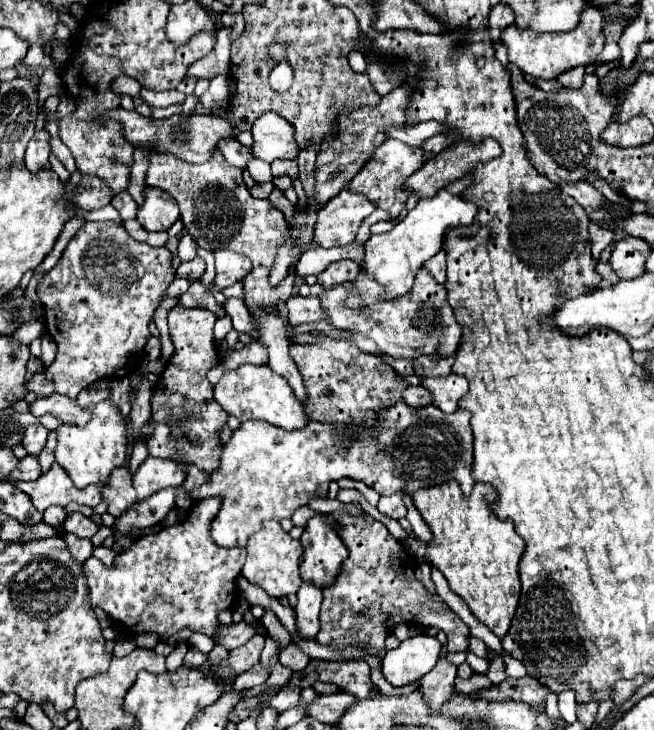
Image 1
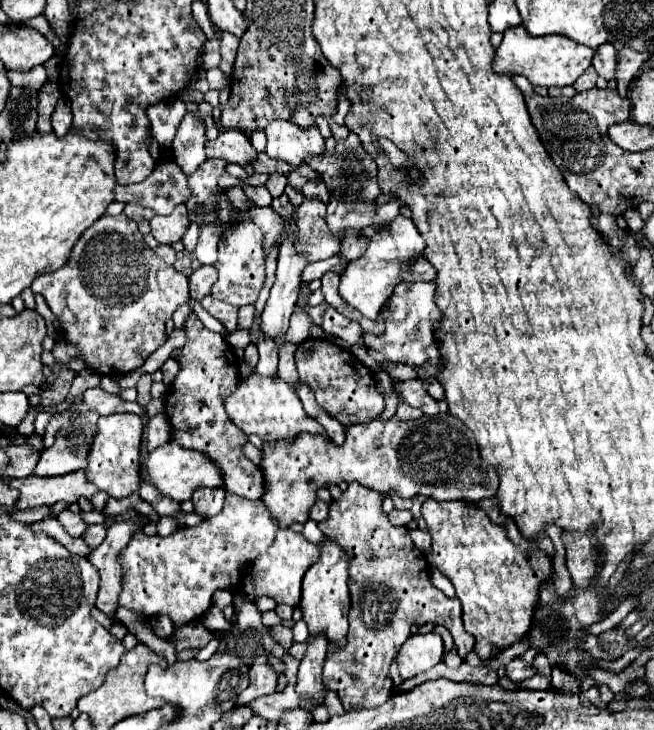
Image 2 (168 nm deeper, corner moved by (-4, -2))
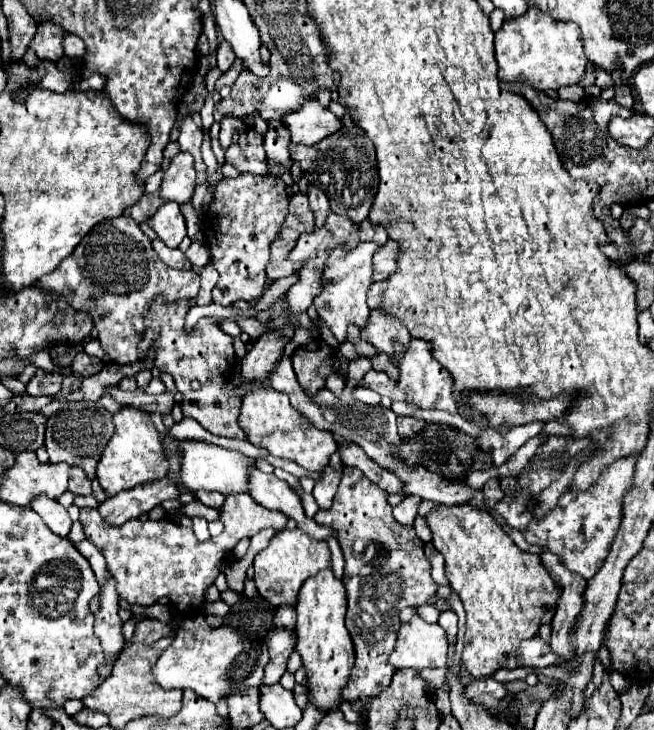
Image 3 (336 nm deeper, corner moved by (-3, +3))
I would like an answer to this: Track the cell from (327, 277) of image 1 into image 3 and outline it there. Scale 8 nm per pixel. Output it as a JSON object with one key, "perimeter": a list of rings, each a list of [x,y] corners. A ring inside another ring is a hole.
{"perimeter":[[[373,309],[370,312],[368,325],[360,332],[361,337],[371,344],[375,344],[375,348],[379,352],[387,352],[387,355],[398,366],[398,362],[394,358],[394,348],[391,348],[393,341],[399,341],[407,348],[407,336],[409,331],[400,322],[400,320],[389,315],[381,309]]]}

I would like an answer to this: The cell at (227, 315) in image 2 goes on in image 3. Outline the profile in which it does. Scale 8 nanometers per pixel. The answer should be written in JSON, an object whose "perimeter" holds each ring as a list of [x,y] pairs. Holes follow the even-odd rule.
{"perimeter":[[[235,316],[237,326],[241,328],[241,332],[249,334],[251,340],[257,340],[267,328],[263,328],[263,324],[257,318],[245,318],[245,316]]]}

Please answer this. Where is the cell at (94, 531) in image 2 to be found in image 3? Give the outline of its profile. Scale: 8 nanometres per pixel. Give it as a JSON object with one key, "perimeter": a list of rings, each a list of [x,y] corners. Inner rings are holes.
{"perimeter":[[[163,478],[149,484],[139,484],[133,490],[119,492],[113,498],[107,498],[103,504],[99,504],[99,514],[107,524],[121,526],[131,518],[139,518],[141,514],[149,512],[151,508],[159,506],[163,500],[179,498],[179,488],[175,482]]]}

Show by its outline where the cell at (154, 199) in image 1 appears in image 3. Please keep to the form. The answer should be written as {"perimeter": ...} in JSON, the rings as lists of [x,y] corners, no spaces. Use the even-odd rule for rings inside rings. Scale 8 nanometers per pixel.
{"perimeter":[[[165,202],[149,220],[147,224],[157,232],[157,236],[169,246],[169,248],[177,248],[181,244],[181,240],[187,236],[187,228],[185,228],[185,220],[181,214],[179,204],[175,202]]]}

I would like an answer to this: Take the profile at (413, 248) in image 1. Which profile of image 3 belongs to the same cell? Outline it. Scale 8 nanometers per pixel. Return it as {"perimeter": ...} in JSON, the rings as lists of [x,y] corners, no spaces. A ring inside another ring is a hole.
{"perimeter":[[[359,242],[355,248],[345,250],[343,246],[335,248],[325,264],[325,280],[327,284],[323,290],[315,296],[315,308],[319,318],[331,328],[335,338],[339,342],[345,342],[347,338],[347,324],[365,326],[369,318],[369,306],[367,306],[367,290],[373,282],[373,256],[381,246],[377,242]]]}

